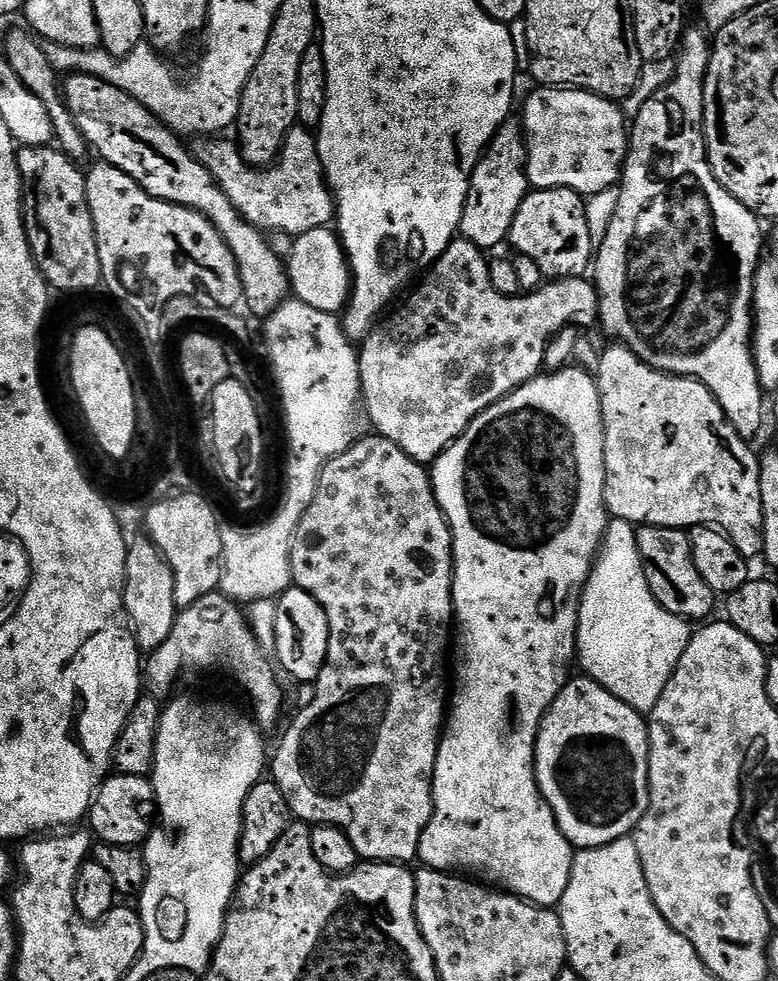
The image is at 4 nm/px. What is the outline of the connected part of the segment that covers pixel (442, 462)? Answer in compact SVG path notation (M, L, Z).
M569 366L559 372L537 374L534 379L527 380L520 388L513 390L509 396L502 397L486 410L482 410L482 414L478 414L470 422L466 431L430 468L436 501L452 528L454 687L450 692L450 707L440 733L440 749L434 766L432 817L420 839L418 860L421 865L437 868L439 872L467 874L477 881L487 882L497 889L519 896L521 900L538 904L541 908L559 905L562 894L566 894L574 845L564 837L550 806L540 794L536 781L536 736L548 708L570 679L568 667L577 659L576 624L580 620L580 596L584 593L588 575L592 573L592 566L610 519L608 507L604 504L604 423L598 386L591 371L583 372L576 367Z

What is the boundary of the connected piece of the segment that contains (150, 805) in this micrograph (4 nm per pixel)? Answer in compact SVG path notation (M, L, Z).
M109 775L96 792L96 799L90 809L91 831L97 841L134 848L143 845L154 831L154 823L158 816L156 807L156 791L152 789L151 779L147 776Z

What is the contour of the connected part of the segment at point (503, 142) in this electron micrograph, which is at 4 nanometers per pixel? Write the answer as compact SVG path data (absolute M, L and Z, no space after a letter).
M509 118L494 134L484 149L484 155L477 162L476 169L472 171L459 235L481 250L496 248L500 243L503 245L514 222L514 214L518 214L518 206L522 206L529 191L528 141L521 121Z

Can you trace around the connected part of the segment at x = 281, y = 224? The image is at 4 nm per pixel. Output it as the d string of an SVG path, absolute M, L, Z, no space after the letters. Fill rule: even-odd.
M303 126L291 128L286 134L284 145L280 151L278 162L266 168L253 168L244 161L239 147L224 138L208 138L200 149L195 149L194 155L197 160L210 170L214 182L224 191L226 198L240 211L240 218L259 228L265 234L281 232L287 238L295 238L306 234L315 228L323 228L331 225L334 220L334 201L332 191L328 188L328 182L324 179L324 167L318 154L316 137L309 129Z

